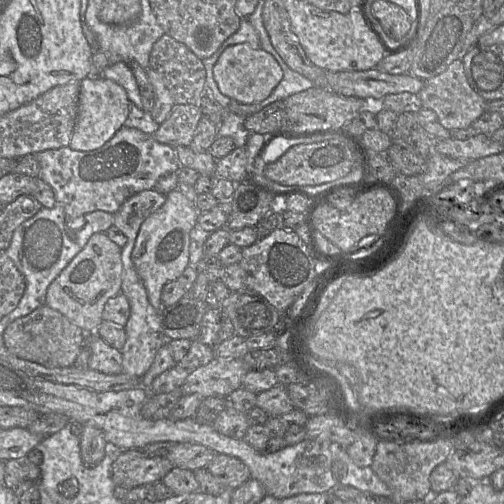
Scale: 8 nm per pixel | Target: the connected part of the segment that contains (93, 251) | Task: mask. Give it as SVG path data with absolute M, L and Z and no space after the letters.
M106 233L93 234L85 247L62 270L50 284L46 305L59 311L86 334L93 334L101 325L107 301L121 293L122 247L113 242Z

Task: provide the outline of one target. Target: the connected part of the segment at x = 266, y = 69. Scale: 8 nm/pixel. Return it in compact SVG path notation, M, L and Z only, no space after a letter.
M248 43L229 46L220 55L213 67L213 76L222 94L241 104L258 103L267 98L283 78L283 71L276 59L261 48L253 48Z

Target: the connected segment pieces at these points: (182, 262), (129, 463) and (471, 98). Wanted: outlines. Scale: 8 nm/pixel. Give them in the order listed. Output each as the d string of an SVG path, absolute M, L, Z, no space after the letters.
M176 189L166 195L165 203L140 226L131 257L142 280L150 304L157 312L164 308L161 294L164 285L177 280L189 265L190 232L198 225L199 211L184 191Z
M140 449L125 450L112 464L112 480L130 490L162 481L173 468L167 457L149 457Z
M461 58L453 61L444 72L425 80L417 95L422 107L432 110L439 123L450 131L470 127L485 112L488 104L469 85Z

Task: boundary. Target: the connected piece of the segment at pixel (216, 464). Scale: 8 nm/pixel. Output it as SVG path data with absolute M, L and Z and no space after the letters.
M217 454L206 467L226 488L235 490L251 478L248 467L239 459Z

